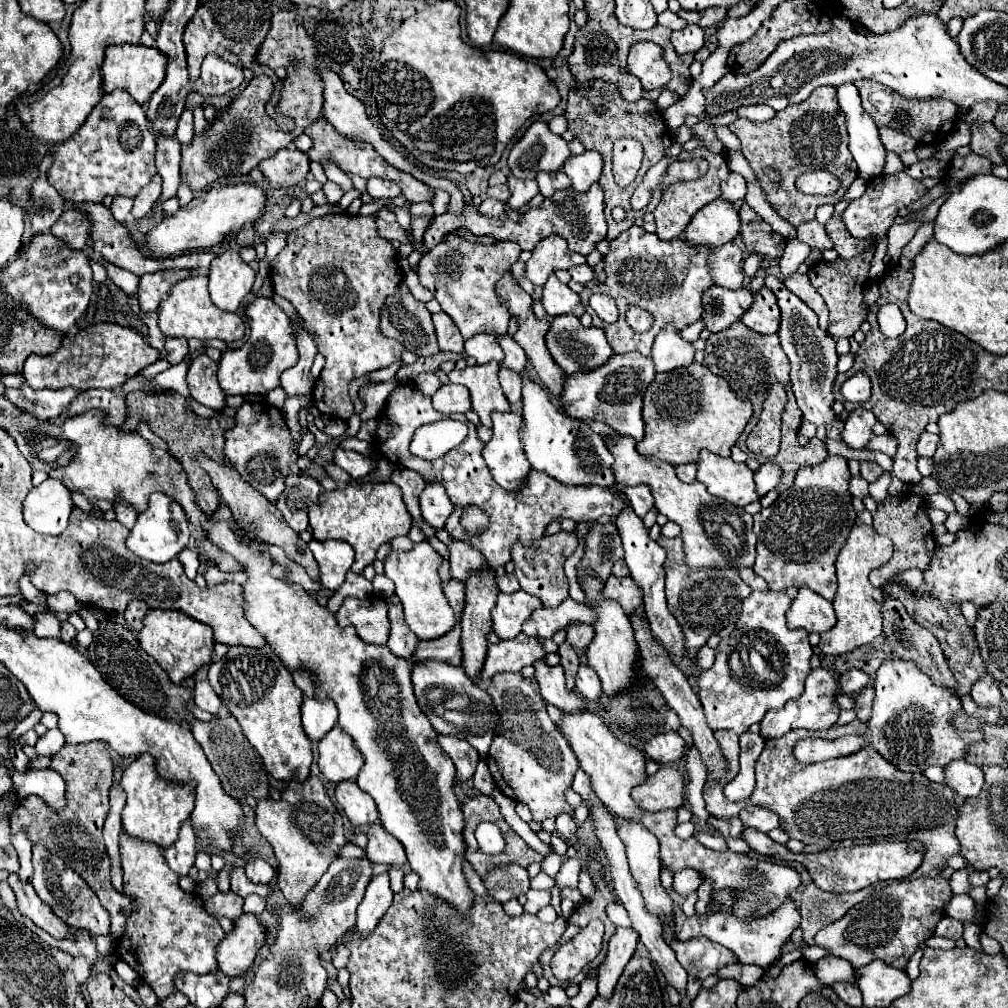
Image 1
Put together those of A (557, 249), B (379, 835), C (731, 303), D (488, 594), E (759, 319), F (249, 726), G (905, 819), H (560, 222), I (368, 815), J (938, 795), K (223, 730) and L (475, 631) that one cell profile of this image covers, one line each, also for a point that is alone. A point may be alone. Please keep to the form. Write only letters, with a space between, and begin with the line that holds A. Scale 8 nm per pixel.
A
B
C
D L
E
F
G J
H
I
K

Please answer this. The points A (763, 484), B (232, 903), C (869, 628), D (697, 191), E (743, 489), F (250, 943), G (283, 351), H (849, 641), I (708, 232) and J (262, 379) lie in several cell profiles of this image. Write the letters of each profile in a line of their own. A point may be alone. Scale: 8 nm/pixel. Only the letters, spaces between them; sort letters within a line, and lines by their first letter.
A
B
C H
D
E
F
G J
I

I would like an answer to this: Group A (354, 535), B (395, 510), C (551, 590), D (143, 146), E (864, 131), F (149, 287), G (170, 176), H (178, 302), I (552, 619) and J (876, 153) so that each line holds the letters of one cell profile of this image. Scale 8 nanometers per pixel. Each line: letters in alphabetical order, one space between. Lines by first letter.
A B
C
D
E J
F
G
H
I

